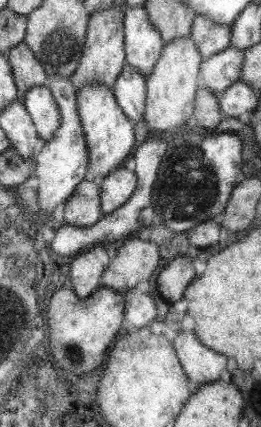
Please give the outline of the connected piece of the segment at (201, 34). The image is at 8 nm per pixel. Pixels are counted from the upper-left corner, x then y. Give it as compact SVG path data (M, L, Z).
M196 16L189 36L193 38L205 60L229 46L232 42L232 28L226 24L212 24L205 16Z

